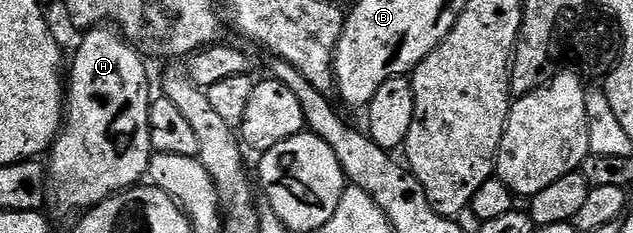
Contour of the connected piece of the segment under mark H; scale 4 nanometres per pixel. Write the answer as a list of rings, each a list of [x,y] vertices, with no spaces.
[[[98,26],[90,28],[84,33],[81,45],[77,48],[77,53],[73,56],[73,69],[67,72],[67,99],[65,101],[65,111],[63,113],[63,123],[57,139],[53,141],[51,151],[47,156],[47,196],[61,212],[77,212],[84,214],[99,202],[103,202],[108,196],[113,196],[116,192],[124,192],[126,188],[140,185],[146,179],[149,171],[149,160],[154,156],[151,146],[151,134],[149,133],[149,106],[151,95],[149,96],[149,72],[145,69],[146,61],[140,52],[121,35],[120,31],[113,26]]]

